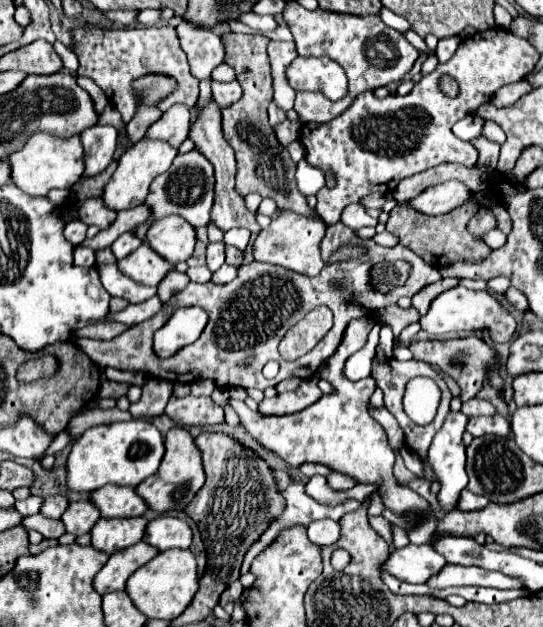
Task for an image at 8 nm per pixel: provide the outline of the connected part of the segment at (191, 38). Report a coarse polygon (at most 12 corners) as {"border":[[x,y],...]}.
{"border":[[179,22],[177,34],[191,74],[209,78],[225,62],[211,30]]}

